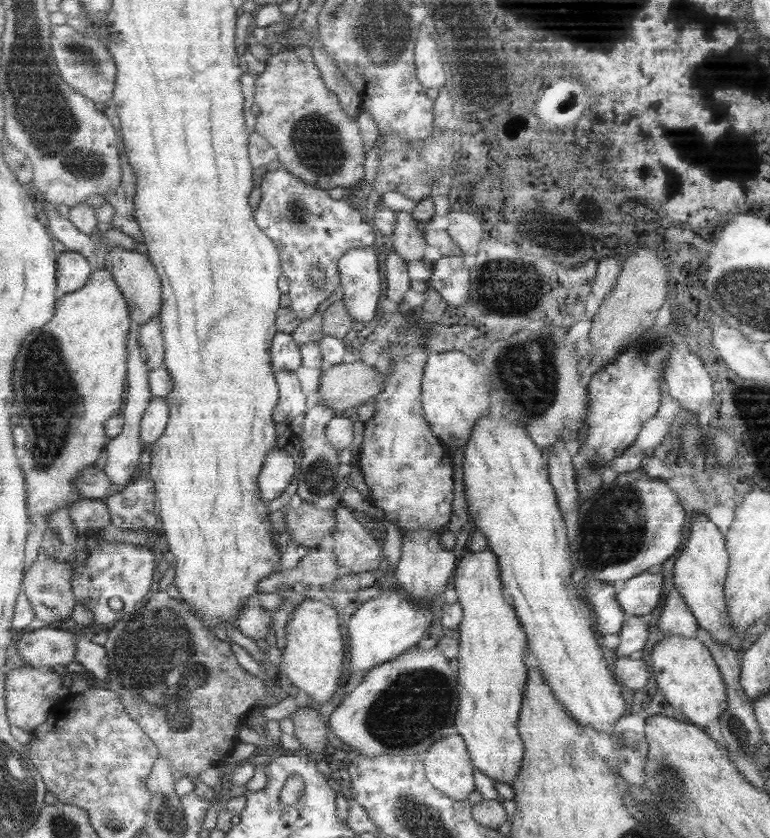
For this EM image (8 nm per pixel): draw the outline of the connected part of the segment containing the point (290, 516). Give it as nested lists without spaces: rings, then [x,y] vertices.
[[[305,502],[286,511],[287,527],[293,542],[309,550],[318,547],[326,535],[337,530],[337,510],[341,502],[328,509],[320,509],[314,502]]]

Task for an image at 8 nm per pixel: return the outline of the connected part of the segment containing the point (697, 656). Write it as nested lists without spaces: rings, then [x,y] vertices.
[[[669,636],[658,641],[650,654],[650,671],[656,678],[657,689],[664,695],[668,704],[679,710],[693,725],[705,730],[706,725],[717,720],[725,711],[727,705],[725,680],[710,649],[696,637]]]

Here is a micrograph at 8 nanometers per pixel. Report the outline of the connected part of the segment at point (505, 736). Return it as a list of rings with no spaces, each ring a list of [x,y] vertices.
[[[488,547],[479,552],[464,553],[458,564],[455,584],[459,601],[465,610],[465,617],[458,630],[461,704],[456,726],[459,733],[467,740],[474,768],[492,779],[494,784],[502,782],[512,786],[518,778],[518,770],[524,756],[523,740],[517,726],[527,681],[528,668],[524,655],[529,652],[529,641],[521,621],[518,620],[516,609],[504,595],[504,585],[500,574],[500,562],[497,561],[497,555]]]

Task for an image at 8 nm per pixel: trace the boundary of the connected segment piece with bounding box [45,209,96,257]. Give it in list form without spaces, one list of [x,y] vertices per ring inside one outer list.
[[[56,209],[45,212],[50,223],[50,232],[54,233],[60,242],[63,242],[68,251],[78,251],[91,257],[96,250],[92,235],[82,232],[68,215],[62,215]]]

